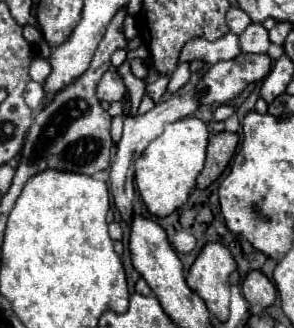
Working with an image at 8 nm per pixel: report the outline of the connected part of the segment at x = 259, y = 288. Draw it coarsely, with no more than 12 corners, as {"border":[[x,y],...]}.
{"border":[[253,270],[243,296],[253,306],[269,308],[277,290],[265,274]]}

